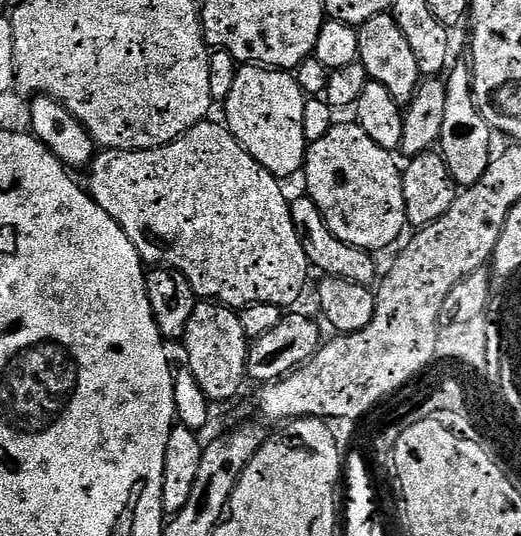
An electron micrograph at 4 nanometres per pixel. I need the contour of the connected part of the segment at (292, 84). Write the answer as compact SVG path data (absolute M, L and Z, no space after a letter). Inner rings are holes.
M261 64L243 65L224 103L224 122L230 133L265 170L279 180L287 180L297 170L299 173L306 164L308 143L304 136L304 104L307 95L302 94L294 76L285 70Z

